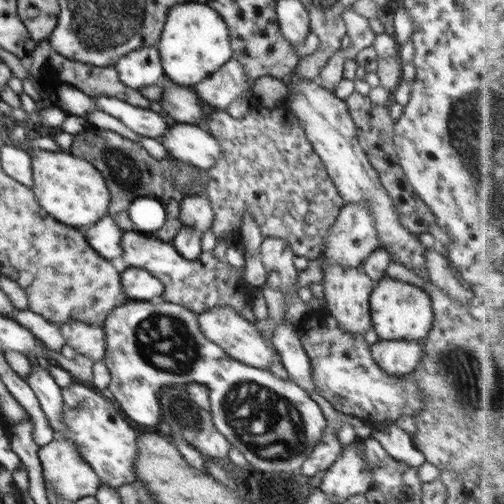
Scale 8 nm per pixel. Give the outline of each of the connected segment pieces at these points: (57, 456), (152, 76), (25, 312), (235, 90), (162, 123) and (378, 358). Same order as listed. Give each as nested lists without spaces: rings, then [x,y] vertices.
[[[57,437],[53,442],[40,447],[38,458],[40,459],[44,482],[48,483],[50,487],[54,487],[56,493],[65,500],[76,502],[85,496],[92,496],[98,492],[98,488],[102,485],[100,477],[90,467],[88,461],[82,457],[78,446],[67,438],[62,440],[62,438]]]
[[[146,46],[128,52],[114,67],[121,82],[134,90],[156,85],[165,76],[156,46]]]
[[[14,308],[12,314],[4,314],[4,316],[18,321],[20,325],[30,330],[34,336],[37,336],[40,340],[44,341],[48,347],[57,352],[66,344],[64,335],[62,335],[62,331],[60,331],[61,324],[56,324],[40,314],[32,312],[28,308],[20,310]]]
[[[232,58],[196,84],[194,91],[210,106],[225,110],[234,100],[252,94],[252,83],[246,79],[246,71],[240,61]]]
[[[92,96],[96,101],[98,110],[102,110],[121,120],[130,130],[138,135],[157,138],[170,128],[166,117],[158,115],[152,109],[143,109],[132,106],[127,102],[118,100],[118,98],[110,98],[108,96]]]
[[[379,339],[371,345],[371,353],[374,364],[389,376],[406,376],[412,374],[419,366],[424,351],[422,351],[422,344],[419,341]]]

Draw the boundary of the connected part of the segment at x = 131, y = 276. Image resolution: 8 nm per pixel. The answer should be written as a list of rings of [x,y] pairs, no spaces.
[[[124,267],[119,269],[123,291],[128,298],[153,302],[165,294],[165,285],[143,268]]]

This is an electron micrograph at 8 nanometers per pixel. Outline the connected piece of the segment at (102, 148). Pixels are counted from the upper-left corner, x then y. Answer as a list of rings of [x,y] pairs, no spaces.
[[[93,125],[86,127],[84,131],[74,135],[70,152],[74,156],[86,159],[102,174],[111,196],[108,214],[114,219],[114,221],[116,221],[116,225],[118,225],[118,227],[120,227],[120,229],[122,229],[124,232],[136,231],[136,226],[134,226],[134,222],[132,222],[132,219],[129,216],[130,203],[132,203],[132,201],[138,197],[150,197],[154,198],[154,200],[158,200],[158,202],[164,206],[165,210],[165,223],[162,225],[162,228],[160,228],[158,235],[163,241],[172,242],[172,239],[174,239],[176,233],[178,233],[180,227],[182,226],[182,223],[180,223],[180,201],[182,201],[184,197],[190,195],[191,193],[202,193],[206,191],[206,182],[208,179],[205,177],[204,172],[203,177],[196,177],[196,180],[192,182],[192,187],[188,188],[188,190],[184,190],[184,192],[182,192],[182,190],[176,190],[176,188],[174,188],[174,184],[172,184],[172,179],[174,179],[174,160],[171,160],[170,156],[161,160],[157,160],[150,156],[148,152],[146,152],[146,149],[144,149],[139,142],[137,143],[125,138],[124,136],[112,130],[98,128]]]

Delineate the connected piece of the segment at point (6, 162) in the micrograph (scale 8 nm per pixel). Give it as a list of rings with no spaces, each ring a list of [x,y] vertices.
[[[16,144],[4,145],[1,148],[1,166],[3,172],[24,186],[34,186],[31,156],[25,147]]]

